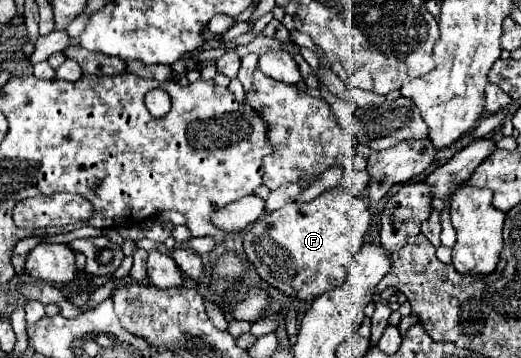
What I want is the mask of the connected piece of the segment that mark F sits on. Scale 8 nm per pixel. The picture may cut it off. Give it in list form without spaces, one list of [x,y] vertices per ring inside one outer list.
[[[324,191],[310,203],[288,203],[272,213],[260,215],[244,235],[244,251],[248,255],[248,261],[256,267],[258,275],[268,285],[282,291],[288,297],[312,301],[318,295],[344,283],[348,267],[364,243],[364,235],[370,227],[370,221],[372,217],[364,199],[350,197],[342,191]]]

